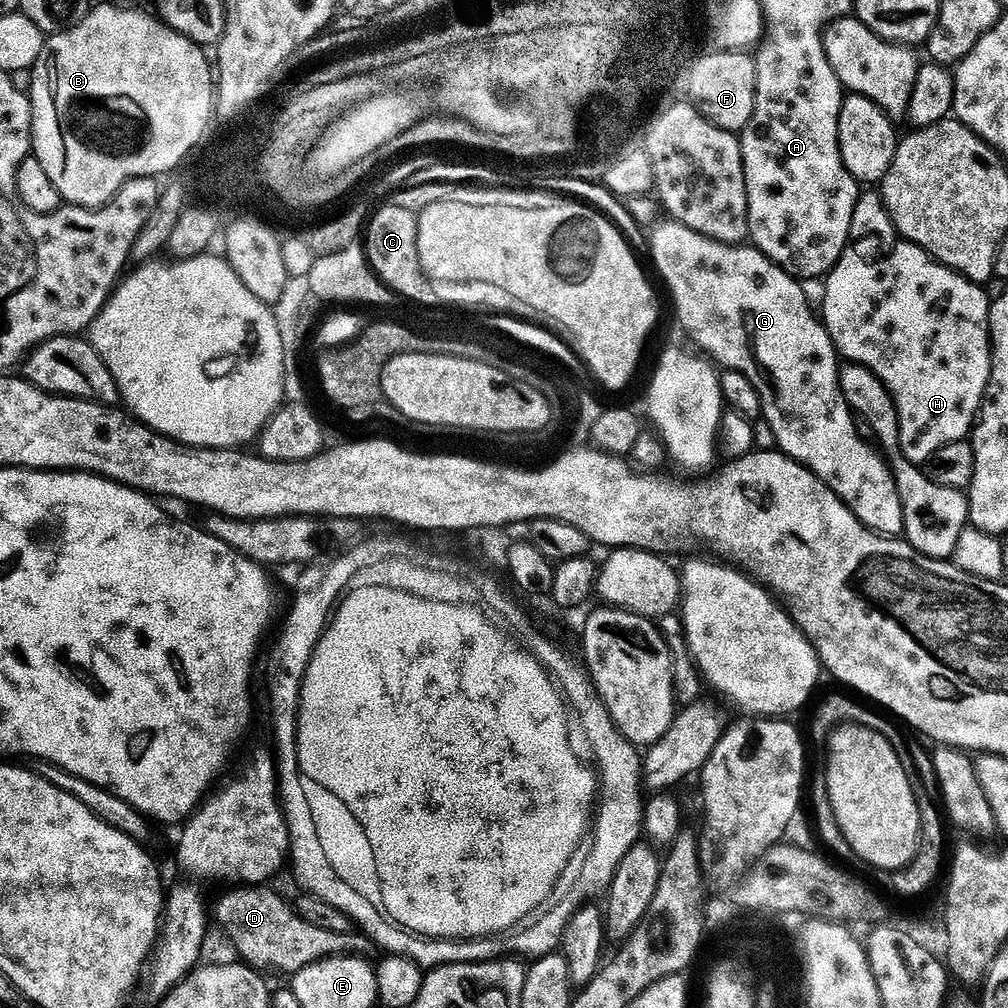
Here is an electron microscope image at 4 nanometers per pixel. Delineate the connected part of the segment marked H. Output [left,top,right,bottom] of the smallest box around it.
[822,242,992,466]

